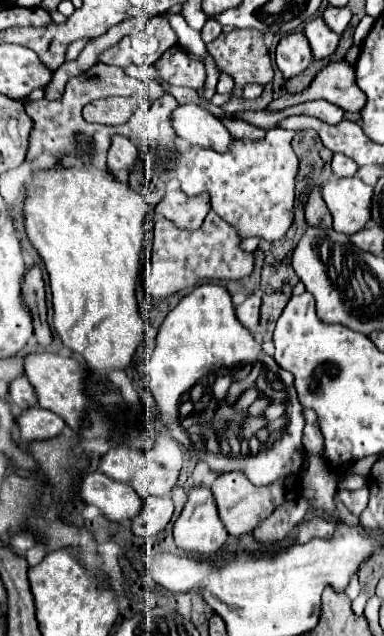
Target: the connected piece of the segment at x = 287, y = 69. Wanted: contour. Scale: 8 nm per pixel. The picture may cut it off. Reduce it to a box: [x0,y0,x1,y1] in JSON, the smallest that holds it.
[275,31,313,79]

